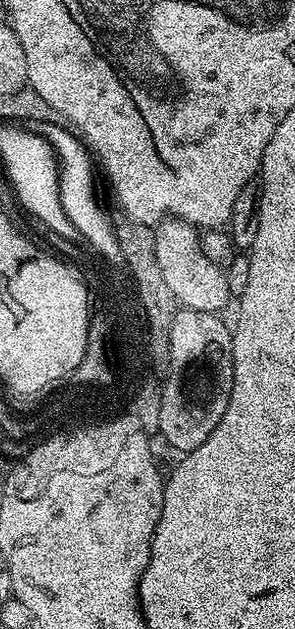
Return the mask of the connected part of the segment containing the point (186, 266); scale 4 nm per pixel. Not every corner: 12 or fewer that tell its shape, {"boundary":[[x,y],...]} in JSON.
{"boundary":[[165,218],[155,254],[183,308],[220,313],[225,268],[206,258],[196,225]]}

